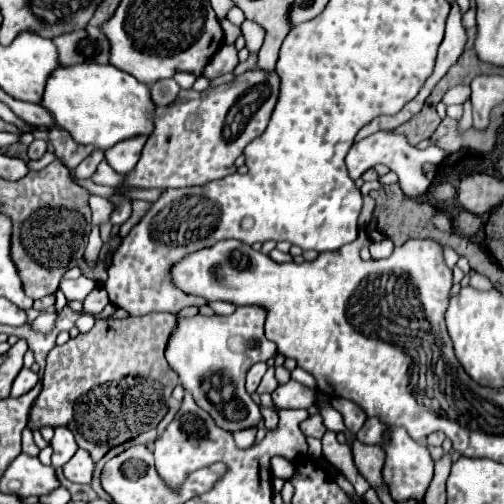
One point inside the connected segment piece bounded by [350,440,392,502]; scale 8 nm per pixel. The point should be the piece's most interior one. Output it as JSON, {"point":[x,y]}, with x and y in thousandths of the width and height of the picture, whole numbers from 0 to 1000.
{"point":[732,911]}

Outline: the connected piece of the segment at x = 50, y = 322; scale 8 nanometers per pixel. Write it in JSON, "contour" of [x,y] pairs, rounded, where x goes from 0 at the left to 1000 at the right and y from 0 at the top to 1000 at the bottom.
{"contour":[[[103,623],[103,627],[75,627],[75,631],[63,639],[63,647],[67,647],[75,659],[99,659],[103,647],[107,647],[107,635],[111,635],[111,623]]]}

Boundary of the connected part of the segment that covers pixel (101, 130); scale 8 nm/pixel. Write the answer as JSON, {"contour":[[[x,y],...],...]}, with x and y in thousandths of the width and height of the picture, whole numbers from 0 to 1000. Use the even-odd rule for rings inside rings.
{"contour":[[[147,127],[115,135],[95,155],[83,210],[95,214],[107,246],[135,258],[155,286],[183,286],[194,298],[214,298],[230,282],[262,270],[298,270],[310,218],[298,198],[298,175],[266,151],[230,139],[222,127]]]}

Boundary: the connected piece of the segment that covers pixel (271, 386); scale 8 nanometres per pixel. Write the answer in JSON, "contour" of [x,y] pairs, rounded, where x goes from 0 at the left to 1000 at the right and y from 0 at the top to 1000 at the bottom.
{"contour":[[[532,730],[532,738],[524,742],[524,750],[520,750],[516,766],[512,766],[512,782],[524,782],[524,778],[540,782],[548,770],[552,770],[552,758],[544,750],[544,730]]]}

